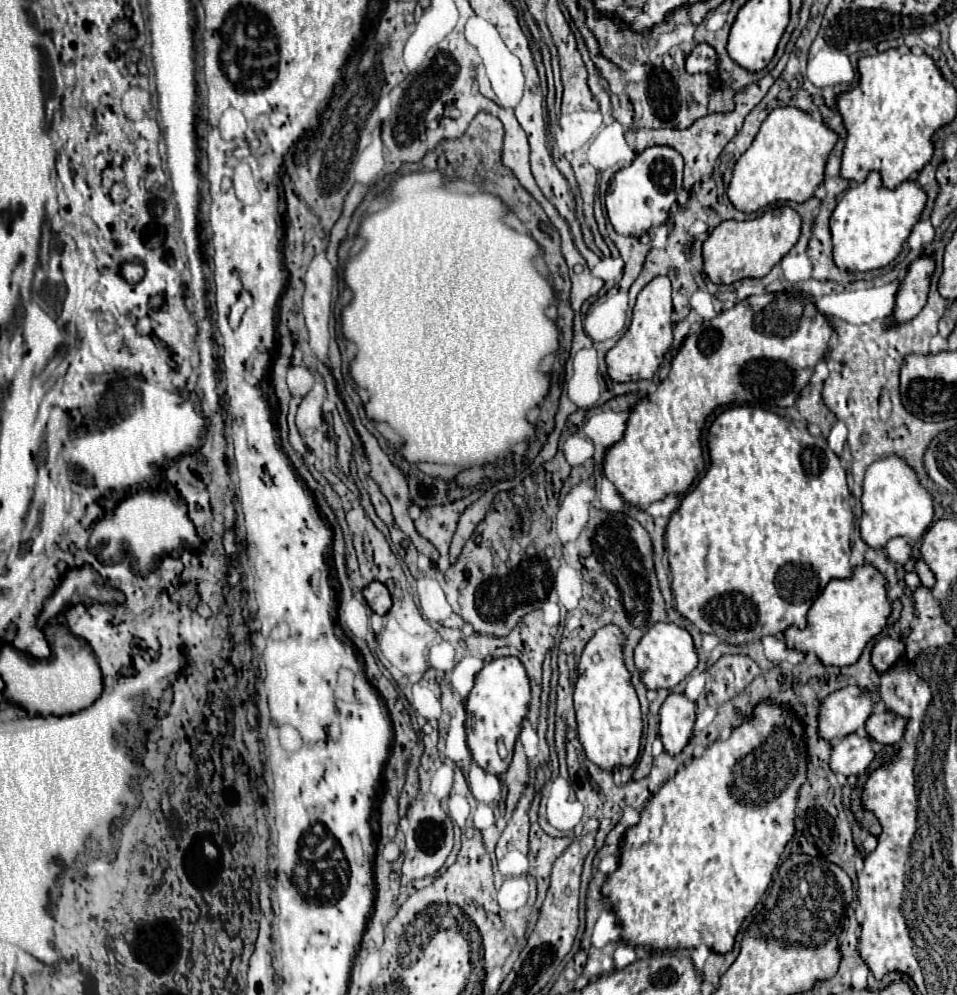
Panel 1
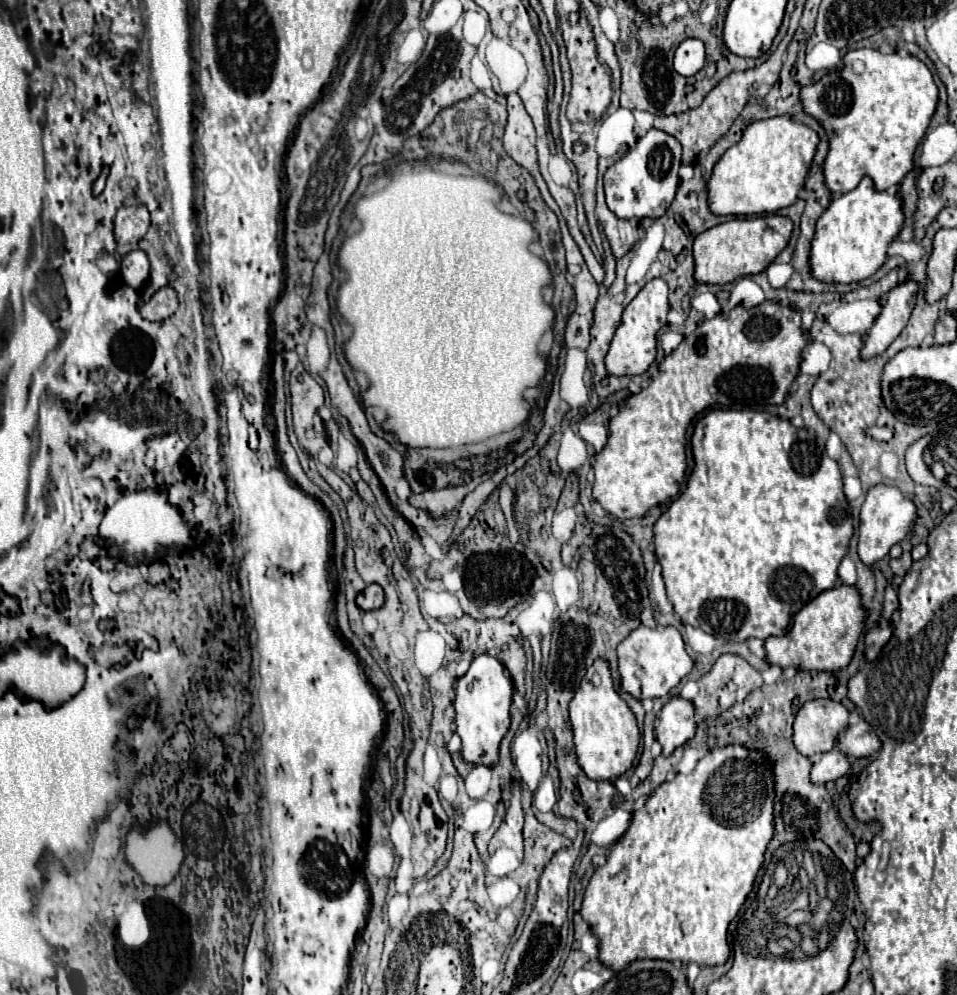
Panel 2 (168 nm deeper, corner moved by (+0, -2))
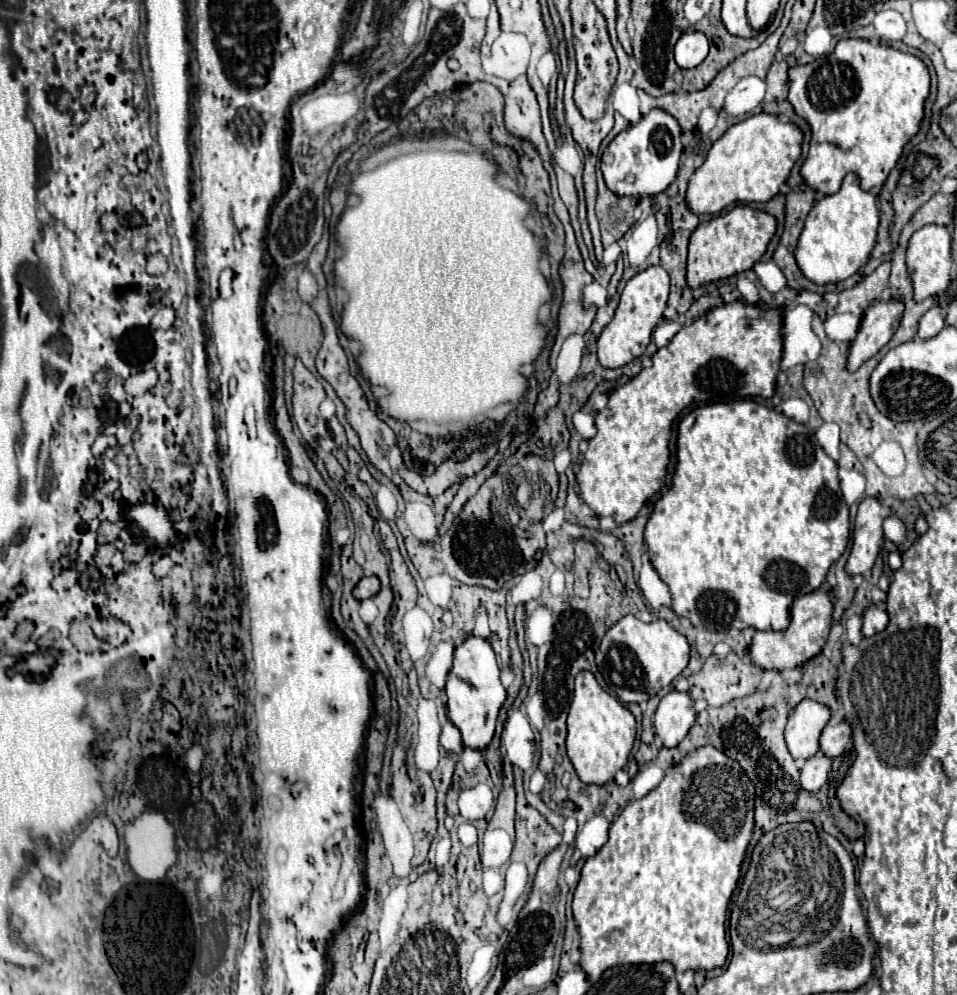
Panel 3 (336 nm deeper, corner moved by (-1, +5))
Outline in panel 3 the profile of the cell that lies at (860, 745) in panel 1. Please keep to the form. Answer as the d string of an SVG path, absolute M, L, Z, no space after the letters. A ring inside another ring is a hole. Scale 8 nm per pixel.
M824 753L812 755L806 763L800 765L800 787L808 793L816 793L828 781L828 771L832 761Z

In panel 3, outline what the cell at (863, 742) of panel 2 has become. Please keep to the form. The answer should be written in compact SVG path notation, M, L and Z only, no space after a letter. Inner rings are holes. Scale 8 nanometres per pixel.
M846 721L840 723L830 723L824 727L824 733L820 735L820 751L830 757L836 759L842 755L844 747L852 741L852 729Z

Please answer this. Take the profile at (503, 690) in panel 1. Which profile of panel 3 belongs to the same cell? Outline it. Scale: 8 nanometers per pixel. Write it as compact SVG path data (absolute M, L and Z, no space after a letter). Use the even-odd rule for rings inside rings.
M470 635L462 645L454 649L454 661L444 691L448 695L448 717L460 729L462 743L470 749L484 749L492 741L498 711L506 701L506 689L500 683L496 655L486 639Z

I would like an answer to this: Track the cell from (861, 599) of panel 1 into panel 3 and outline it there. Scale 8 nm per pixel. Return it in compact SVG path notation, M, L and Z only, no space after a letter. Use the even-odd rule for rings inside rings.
M826 587L816 589L808 595L796 597L796 601L792 603L792 619L788 629L786 631L756 631L748 647L748 657L760 669L798 667L822 651L830 633L830 623L832 623L832 595Z

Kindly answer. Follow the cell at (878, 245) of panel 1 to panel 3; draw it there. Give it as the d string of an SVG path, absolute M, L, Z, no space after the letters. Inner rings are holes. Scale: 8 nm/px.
M848 173L842 181L842 189L834 195L818 199L804 221L804 229L794 249L800 271L816 285L838 283L854 275L866 265L874 249L878 215L876 197L862 191L860 179L854 173Z

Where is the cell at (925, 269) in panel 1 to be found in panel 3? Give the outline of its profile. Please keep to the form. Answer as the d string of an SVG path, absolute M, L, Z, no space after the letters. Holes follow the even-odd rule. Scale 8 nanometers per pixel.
M876 301L870 305L862 317L856 339L850 343L848 351L848 371L856 371L864 361L874 357L892 337L900 325L904 313L902 301Z

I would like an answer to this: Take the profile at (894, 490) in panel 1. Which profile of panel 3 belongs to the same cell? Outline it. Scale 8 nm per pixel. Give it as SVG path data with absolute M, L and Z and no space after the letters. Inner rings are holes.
M868 497L860 503L858 515L854 521L854 535L852 535L852 549L846 561L846 573L850 577L864 575L872 569L878 551L884 541L882 521L892 515L890 507L884 507L878 499Z

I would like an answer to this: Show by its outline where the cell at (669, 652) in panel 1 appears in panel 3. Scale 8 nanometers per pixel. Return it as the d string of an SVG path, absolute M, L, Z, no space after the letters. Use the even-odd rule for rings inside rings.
M624 615L604 633L596 651L596 667L608 681L610 691L622 703L642 703L654 697L662 687L670 685L682 673L690 659L690 645L684 635L670 627L664 619L642 623L634 615Z

